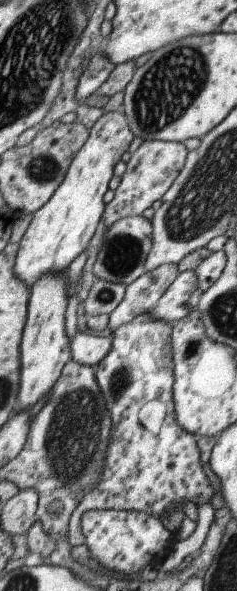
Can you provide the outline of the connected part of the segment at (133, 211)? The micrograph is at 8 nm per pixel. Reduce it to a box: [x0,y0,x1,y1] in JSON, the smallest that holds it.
[101,141,188,230]

